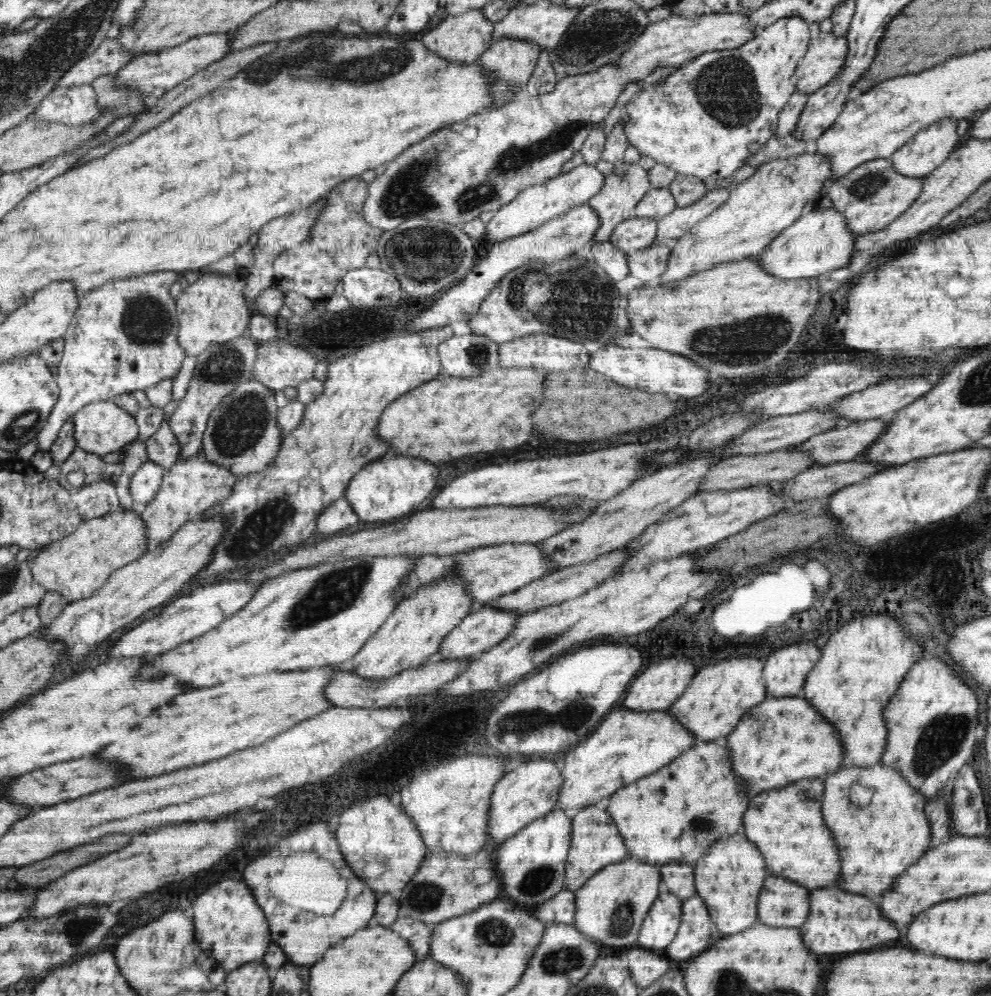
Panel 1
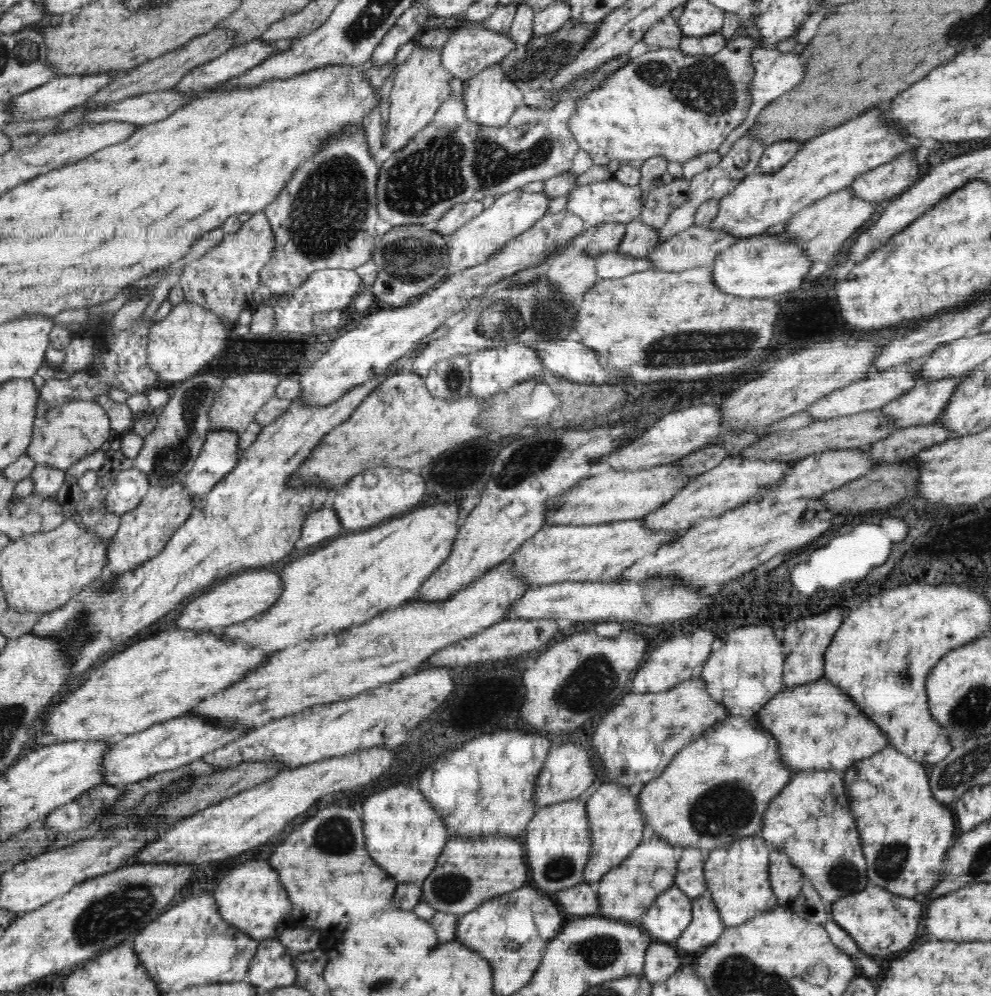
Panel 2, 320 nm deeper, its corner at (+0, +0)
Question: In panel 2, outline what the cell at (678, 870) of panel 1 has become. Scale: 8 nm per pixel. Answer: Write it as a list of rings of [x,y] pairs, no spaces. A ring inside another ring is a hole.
[[[698,848],[680,849],[674,884],[692,900],[707,895],[704,880],[704,858]]]

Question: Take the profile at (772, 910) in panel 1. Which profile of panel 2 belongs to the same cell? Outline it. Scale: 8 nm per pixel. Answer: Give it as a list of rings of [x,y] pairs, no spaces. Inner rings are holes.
[[[774,848],[770,852],[770,885],[774,895],[778,897],[778,906],[798,914],[800,918],[816,924],[824,924],[829,918],[828,906],[823,902],[813,884],[802,874],[799,868],[794,868],[790,858]]]

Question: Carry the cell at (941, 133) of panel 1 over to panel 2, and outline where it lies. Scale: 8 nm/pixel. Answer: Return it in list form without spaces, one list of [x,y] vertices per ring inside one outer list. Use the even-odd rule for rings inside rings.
[[[914,150],[861,174],[852,182],[851,191],[862,200],[879,203],[906,192],[918,180],[918,169]]]

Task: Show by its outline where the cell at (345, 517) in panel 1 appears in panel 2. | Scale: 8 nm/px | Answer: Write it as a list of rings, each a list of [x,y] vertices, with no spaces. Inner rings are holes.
[[[327,504],[321,510],[310,513],[301,531],[301,542],[304,550],[312,548],[314,544],[324,544],[326,540],[332,540],[340,536],[343,527],[334,508]]]

